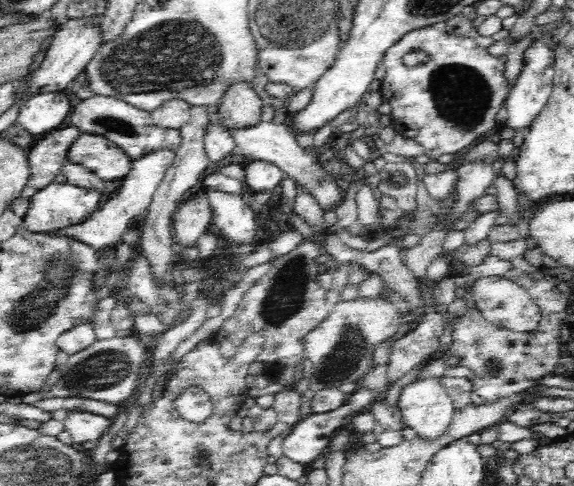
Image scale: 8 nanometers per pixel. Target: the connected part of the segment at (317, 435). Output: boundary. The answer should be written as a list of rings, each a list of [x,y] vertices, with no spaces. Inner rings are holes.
[[[363,389],[357,390],[350,395],[348,402],[334,411],[317,414],[312,413],[309,417],[305,417],[299,424],[293,427],[293,430],[284,436],[282,450],[287,458],[304,465],[305,463],[314,461],[321,457],[329,449],[329,443],[336,433],[349,425],[350,419],[357,413],[364,411],[370,402],[370,395]]]

